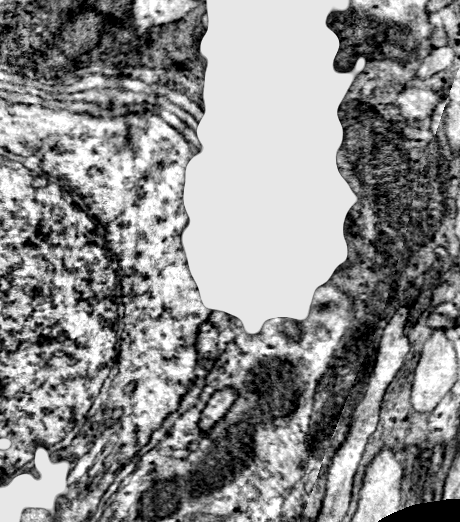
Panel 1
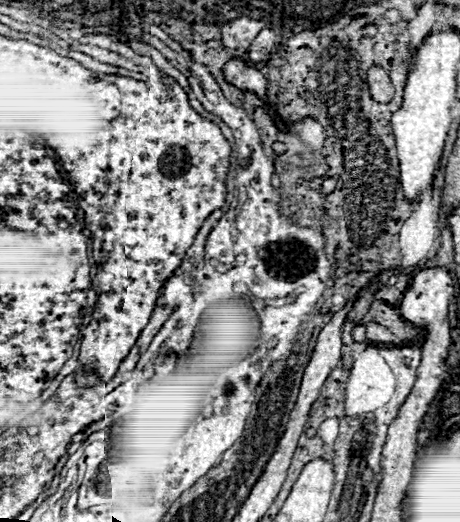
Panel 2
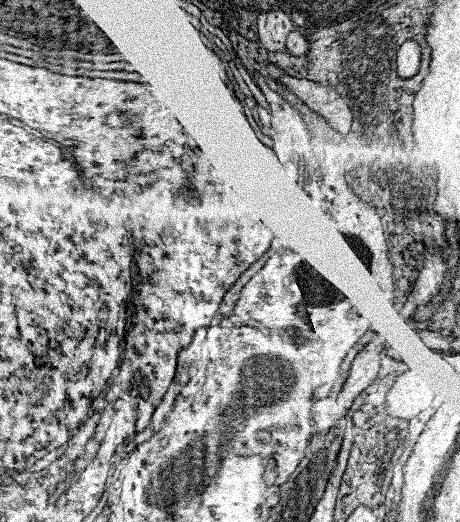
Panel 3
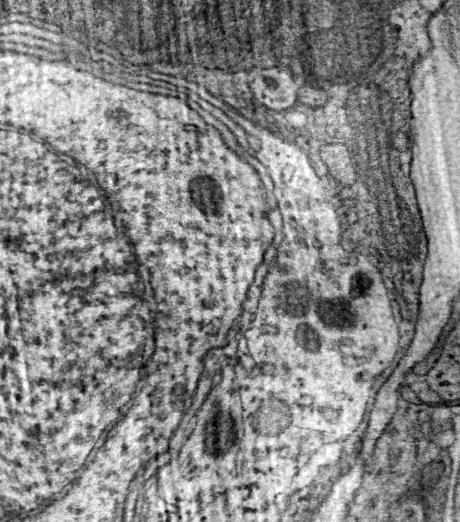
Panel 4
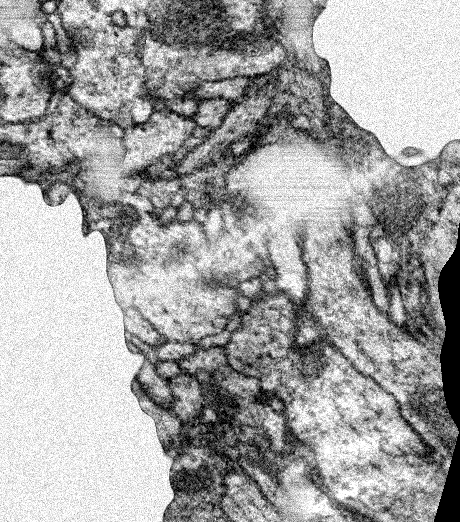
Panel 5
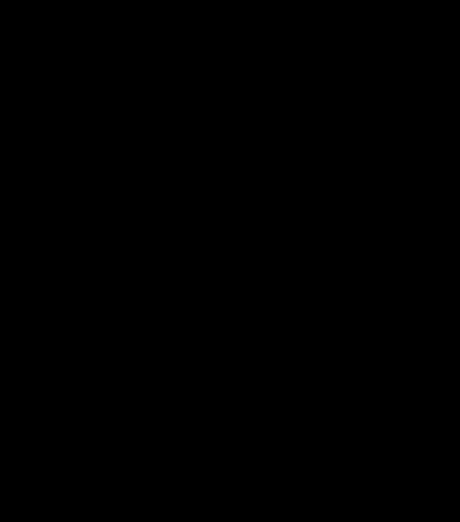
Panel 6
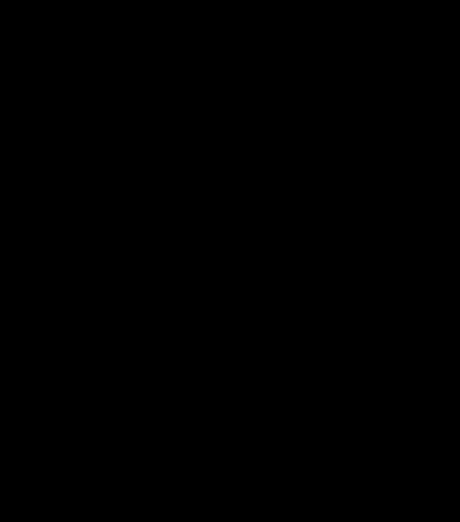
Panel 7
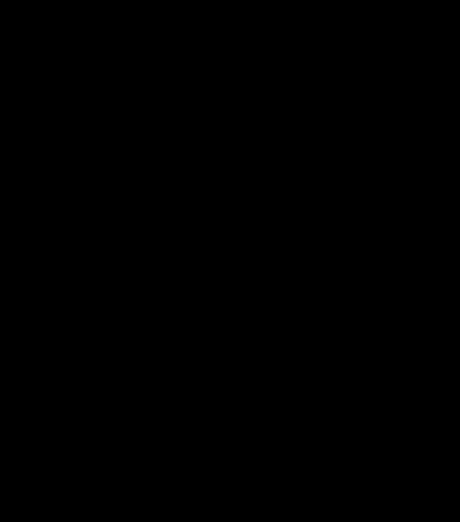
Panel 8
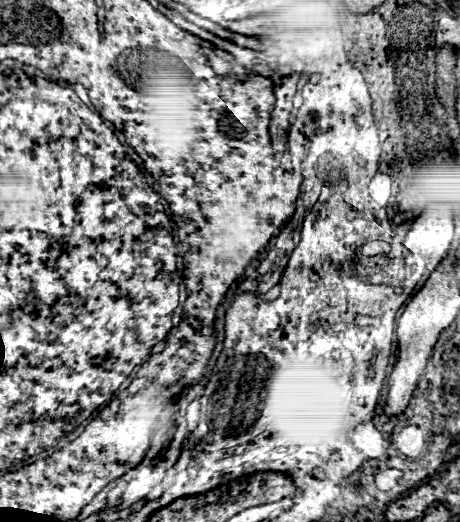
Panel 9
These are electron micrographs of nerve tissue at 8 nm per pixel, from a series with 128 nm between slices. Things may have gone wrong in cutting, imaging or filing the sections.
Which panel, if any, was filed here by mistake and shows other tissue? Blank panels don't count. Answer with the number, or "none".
5

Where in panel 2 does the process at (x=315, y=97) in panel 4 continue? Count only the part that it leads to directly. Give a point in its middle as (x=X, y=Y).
(x=263, y=47)

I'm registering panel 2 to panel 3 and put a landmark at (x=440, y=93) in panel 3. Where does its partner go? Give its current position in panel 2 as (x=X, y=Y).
(x=410, y=111)

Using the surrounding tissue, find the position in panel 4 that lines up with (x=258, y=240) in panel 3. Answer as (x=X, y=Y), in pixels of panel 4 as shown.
(x=263, y=243)

